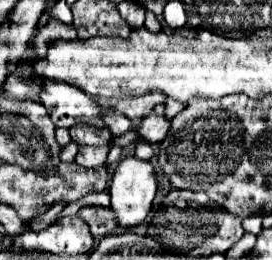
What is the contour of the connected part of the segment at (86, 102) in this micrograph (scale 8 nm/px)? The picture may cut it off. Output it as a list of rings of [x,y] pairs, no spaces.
[[[47,79],[47,83],[43,83],[41,103],[45,105],[47,115],[51,117],[55,127],[71,129],[79,123],[105,127],[99,117],[103,107],[99,107],[99,103],[91,95],[79,91],[69,83]]]

